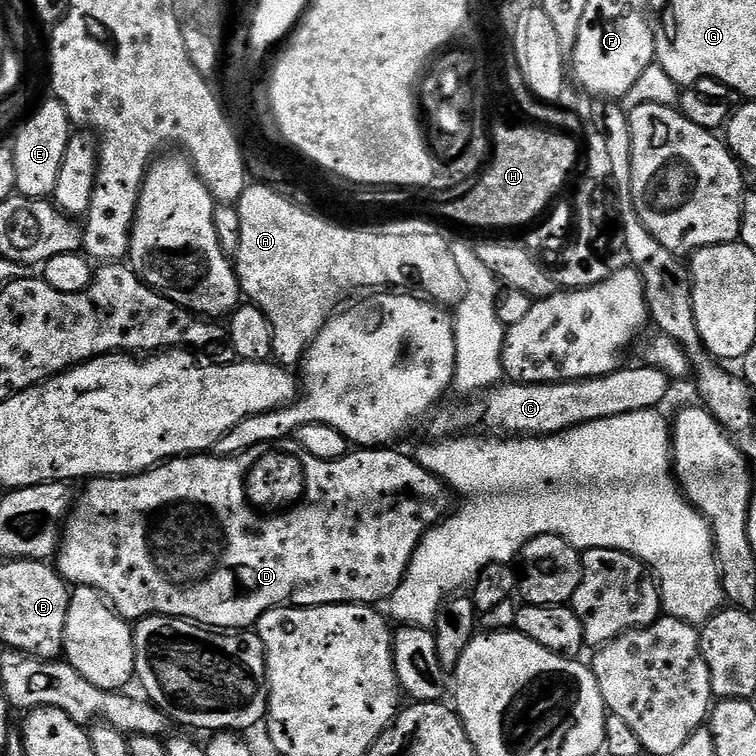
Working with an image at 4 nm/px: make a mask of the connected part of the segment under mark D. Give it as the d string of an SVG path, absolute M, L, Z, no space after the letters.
M388 446L352 450L340 460L323 460L322 458L314 458L314 454L307 452L304 456L304 464L308 464L308 504L304 504L304 508L300 508L300 512L292 512L292 516L284 516L284 520L268 520L268 524L264 524L264 520L256 520L256 516L252 516L252 512L248 512L248 508L244 508L244 488L240 488L240 464L236 464L236 456L217 456L215 454L177 456L175 460L165 460L164 463L148 469L147 472L138 472L134 476L97 476L89 479L87 483L83 485L83 488L85 487L84 493L82 493L81 496L79 493L74 507L69 511L68 519L65 521L62 529L58 555L54 560L55 567L69 585L82 588L93 588L95 592L100 593L100 595L112 605L115 612L117 612L123 620L129 622L145 620L147 616L179 616L181 620L190 620L213 630L248 630L253 626L259 625L262 614L266 614L272 608L278 608L281 606L295 606L298 608L317 608L323 604L367 604L369 606L376 606L379 605L379 600L384 600L384 602L391 601L394 590L398 590L403 585L404 575L410 570L414 550L420 544L420 540L424 537L424 533L428 531L431 525L439 524L449 511L448 496L450 497L449 489L446 487L444 481L433 476L431 472L427 472L415 458L409 455L409 453L407 456L404 452L392 451L396 450L393 450Z

